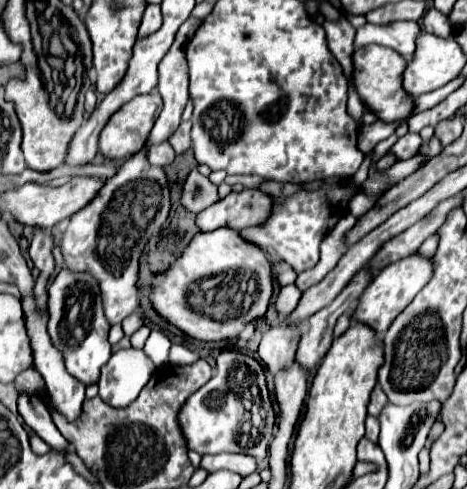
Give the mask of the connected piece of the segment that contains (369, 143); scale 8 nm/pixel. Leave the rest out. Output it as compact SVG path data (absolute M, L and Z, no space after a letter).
M406 119L394 121L394 123L376 121L372 125L362 125L360 133L358 133L358 149L362 153L370 153L376 147L376 143L380 143L382 139L388 139L396 131L396 127L402 123L406 123Z

